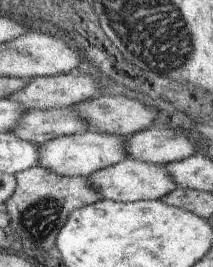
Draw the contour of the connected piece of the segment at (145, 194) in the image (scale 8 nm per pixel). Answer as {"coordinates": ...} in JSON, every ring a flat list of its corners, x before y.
{"coordinates":[[126,158,108,168,98,170,88,177,88,180,92,182,92,188,102,196,102,200,126,203,162,199,166,194,170,194,172,190,178,188,178,184,174,184,174,180,168,176,166,166,134,158]]}

